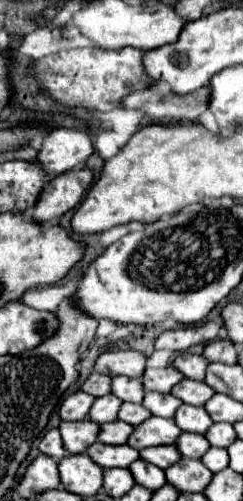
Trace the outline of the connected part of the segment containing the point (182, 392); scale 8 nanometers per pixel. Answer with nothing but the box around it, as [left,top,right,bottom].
[170,379,214,405]

